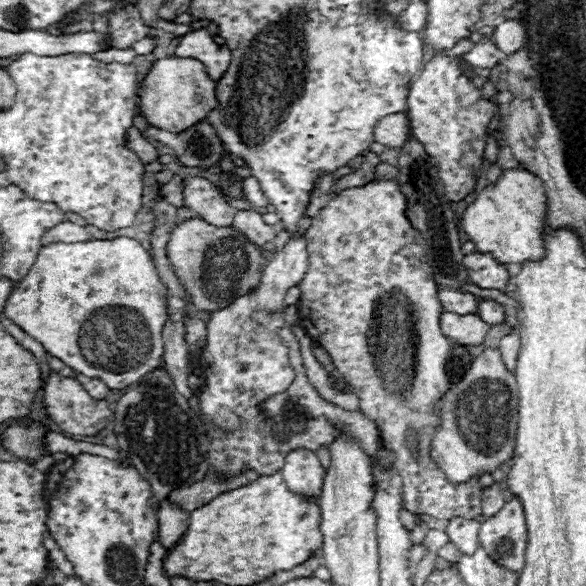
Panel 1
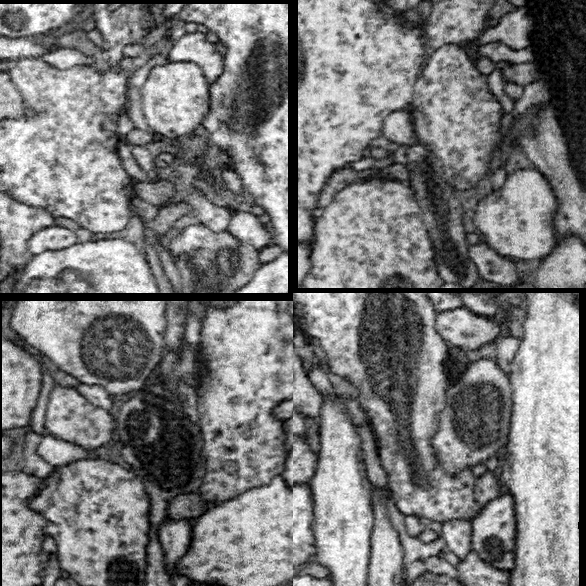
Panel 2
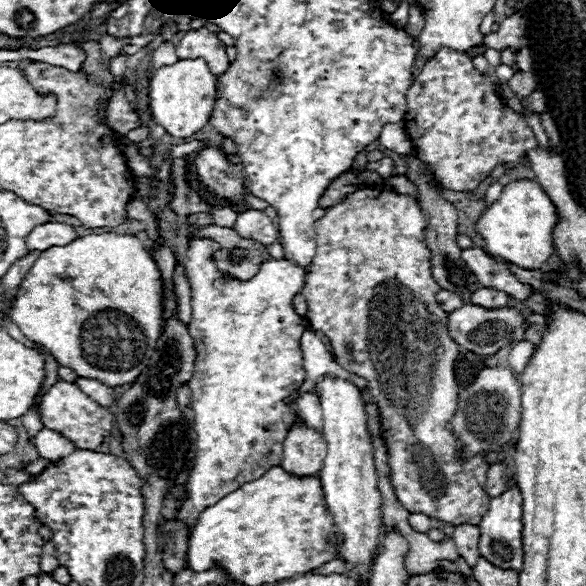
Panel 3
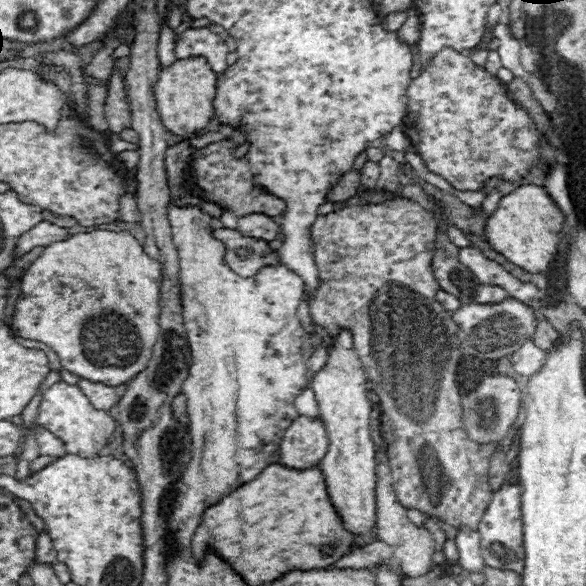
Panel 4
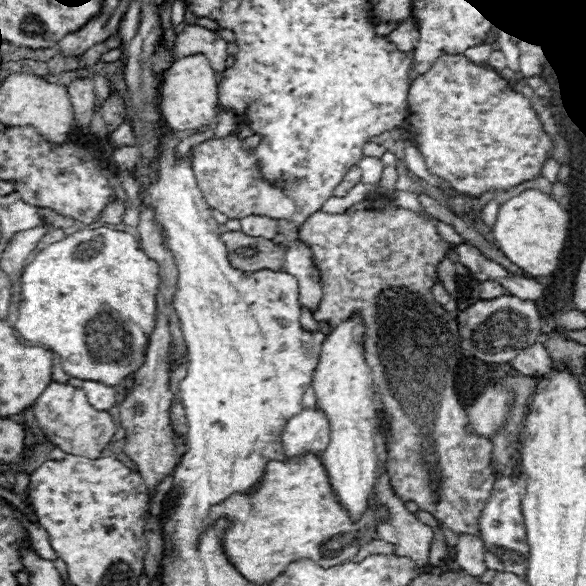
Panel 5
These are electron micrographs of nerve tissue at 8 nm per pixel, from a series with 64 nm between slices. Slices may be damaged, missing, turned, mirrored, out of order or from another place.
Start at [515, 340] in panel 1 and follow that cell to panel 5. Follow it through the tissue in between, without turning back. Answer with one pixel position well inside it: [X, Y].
[534, 360]

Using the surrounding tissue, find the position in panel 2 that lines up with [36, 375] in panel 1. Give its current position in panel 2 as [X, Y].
[38, 383]

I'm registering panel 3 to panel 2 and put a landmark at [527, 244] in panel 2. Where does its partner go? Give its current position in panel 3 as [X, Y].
[522, 250]

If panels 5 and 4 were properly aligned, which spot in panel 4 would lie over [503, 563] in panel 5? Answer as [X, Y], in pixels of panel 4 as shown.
[503, 563]

